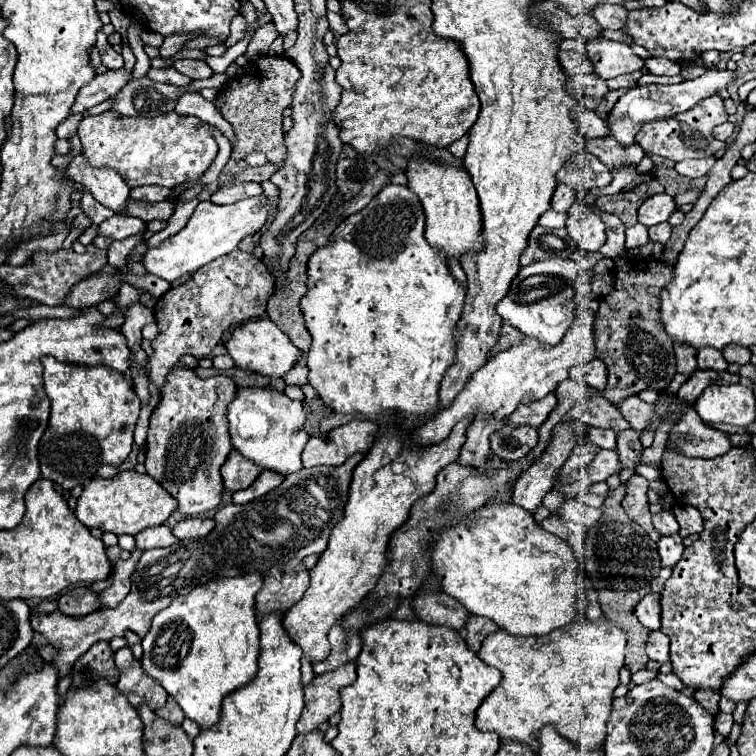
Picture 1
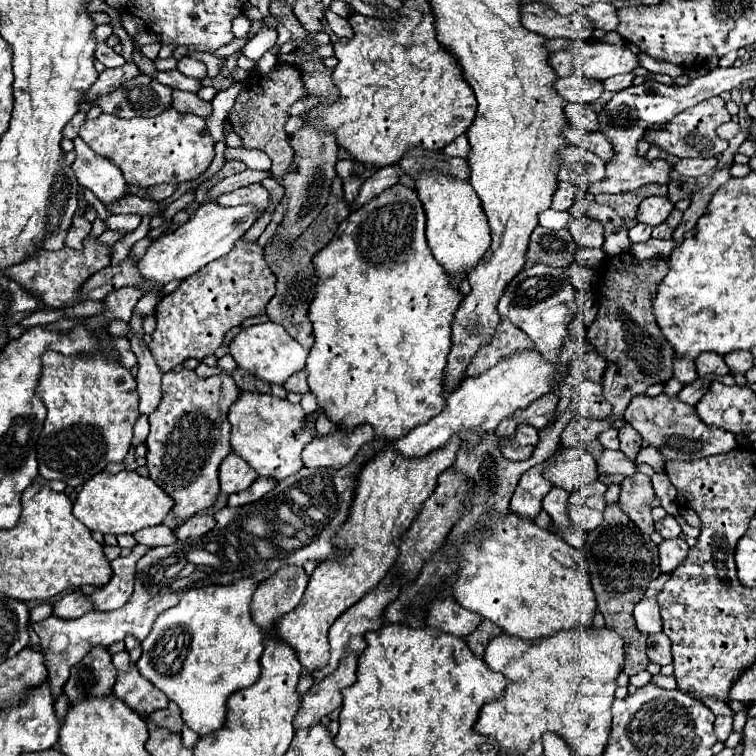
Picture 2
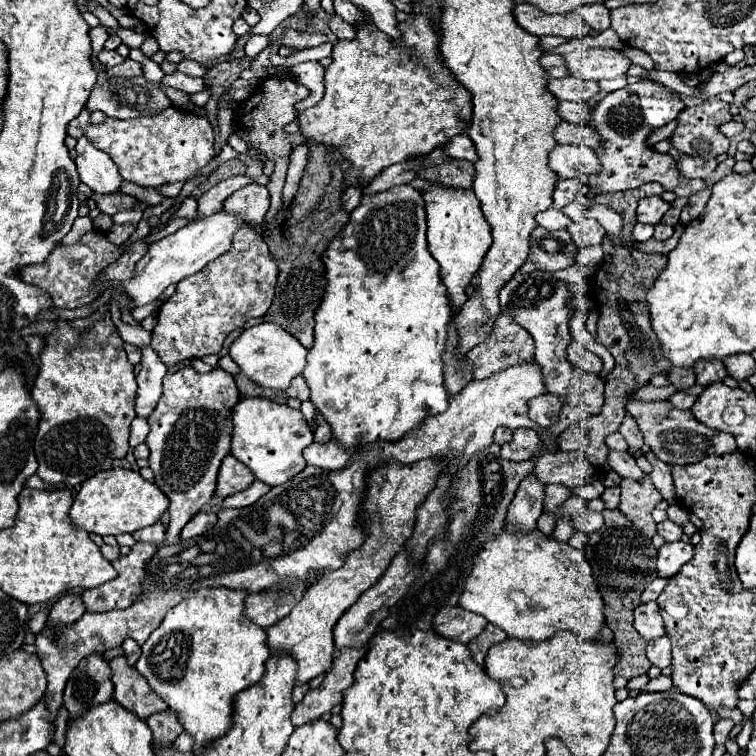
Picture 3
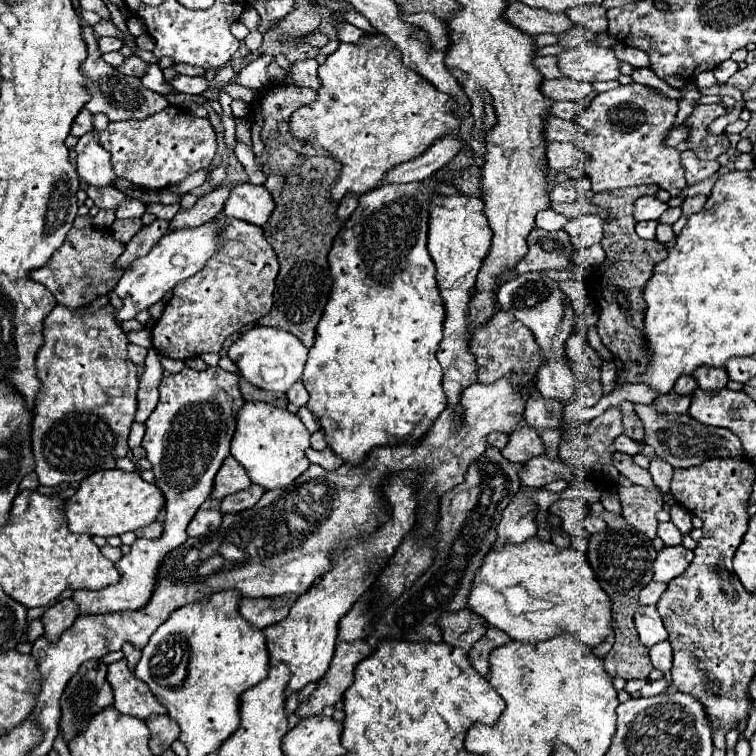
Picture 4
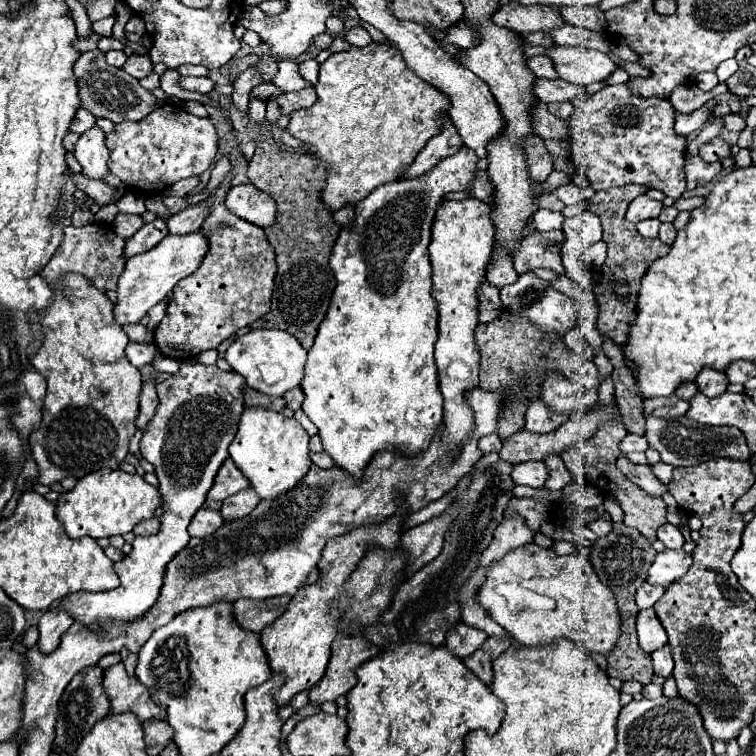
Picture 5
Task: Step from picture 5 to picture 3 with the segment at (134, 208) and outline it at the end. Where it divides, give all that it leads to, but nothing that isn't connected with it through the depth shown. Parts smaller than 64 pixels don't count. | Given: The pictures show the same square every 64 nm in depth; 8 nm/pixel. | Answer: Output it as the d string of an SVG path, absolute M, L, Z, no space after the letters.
M142 208L128 210L128 212L118 212L116 216L112 216L114 224L138 224L140 218L142 218Z

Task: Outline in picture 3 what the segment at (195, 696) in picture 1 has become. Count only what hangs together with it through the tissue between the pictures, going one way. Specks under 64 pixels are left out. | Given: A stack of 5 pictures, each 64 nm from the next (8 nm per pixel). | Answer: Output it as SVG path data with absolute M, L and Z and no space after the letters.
M200 588L188 592L188 600L174 606L162 620L162 624L142 644L142 656L136 662L136 670L148 680L150 688L164 698L164 702L178 712L178 720L184 730L194 736L194 752L200 754L210 740L222 736L230 728L232 700L234 696L260 682L264 674L264 662L270 654L266 644L266 632L252 624L244 616L244 598L248 590L230 588Z

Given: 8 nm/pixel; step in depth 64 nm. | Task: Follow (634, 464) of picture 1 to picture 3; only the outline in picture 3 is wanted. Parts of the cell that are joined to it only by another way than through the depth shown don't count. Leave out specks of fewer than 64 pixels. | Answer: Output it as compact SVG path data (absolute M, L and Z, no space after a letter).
M624 416L622 424L620 424L620 434L624 436L624 440L628 444L628 454L632 454L632 456L640 454L640 448L644 444L644 440L640 436L640 430L636 428L636 422L632 422L630 416Z

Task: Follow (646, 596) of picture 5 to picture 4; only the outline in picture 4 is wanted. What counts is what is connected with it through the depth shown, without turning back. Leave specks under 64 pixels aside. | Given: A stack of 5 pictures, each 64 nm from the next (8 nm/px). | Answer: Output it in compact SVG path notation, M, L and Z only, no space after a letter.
M650 582L650 584L644 586L642 592L640 592L640 604L644 604L644 606L646 606L646 604L656 604L664 590L666 590L666 584L664 584L664 582Z

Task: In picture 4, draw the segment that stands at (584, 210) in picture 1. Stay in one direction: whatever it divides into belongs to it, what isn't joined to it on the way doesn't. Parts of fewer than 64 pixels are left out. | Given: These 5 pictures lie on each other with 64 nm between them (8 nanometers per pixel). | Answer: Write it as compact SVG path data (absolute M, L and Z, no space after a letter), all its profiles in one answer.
M582 216L576 220L570 220L564 230L570 234L574 252L580 252L592 244L598 244L602 240L602 220L598 216Z

